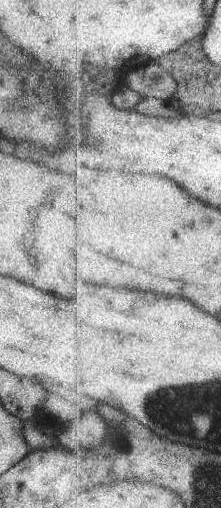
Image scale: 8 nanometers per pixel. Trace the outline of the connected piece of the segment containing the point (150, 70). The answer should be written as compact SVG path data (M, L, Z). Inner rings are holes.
M151 62L149 65L139 66L131 69L126 77L127 87L135 90L142 98L157 98L169 103L174 99L178 90L177 80L158 62Z

